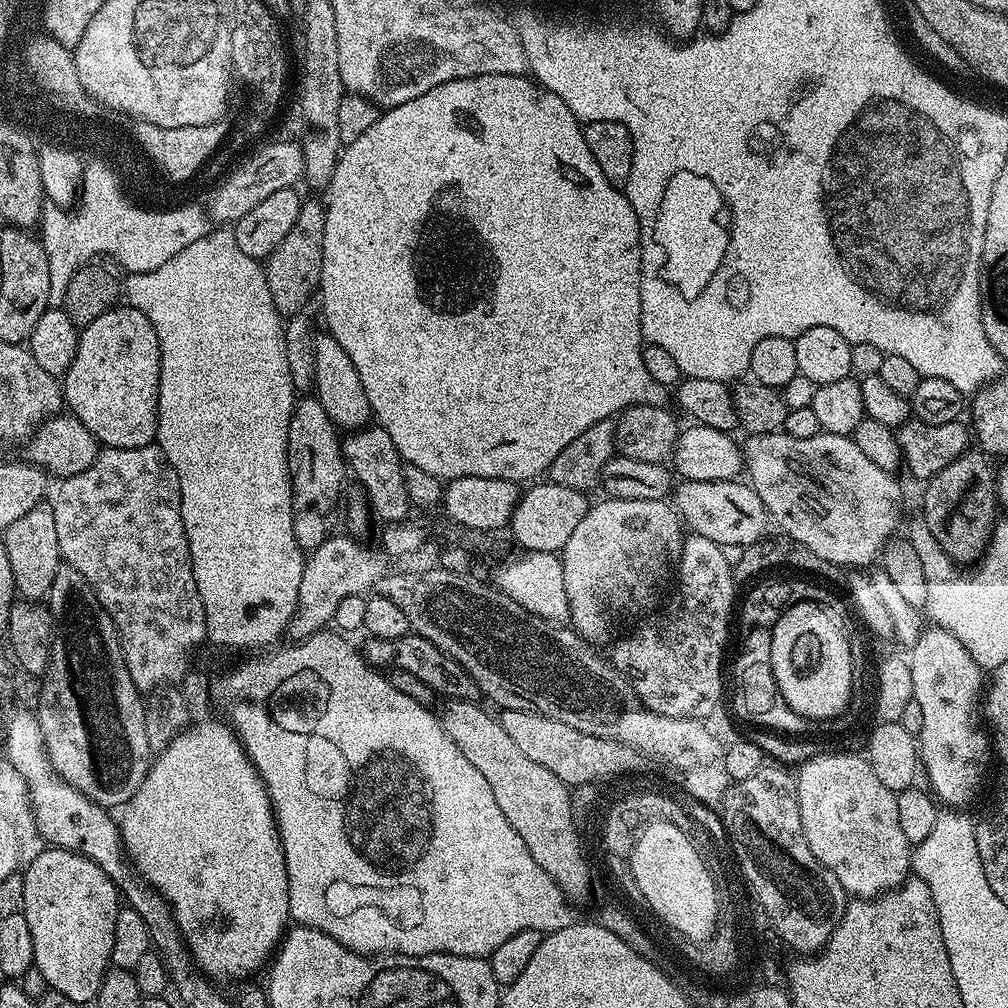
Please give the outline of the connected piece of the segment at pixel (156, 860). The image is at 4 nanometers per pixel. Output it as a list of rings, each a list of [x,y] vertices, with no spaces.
[[[223,719],[200,720],[189,723],[184,731],[175,736],[153,759],[152,767],[145,774],[144,781],[138,786],[137,792],[123,809],[124,817],[119,817],[120,837],[124,843],[124,855],[132,861],[132,867],[140,873],[140,877],[157,892],[160,892],[172,905],[172,917],[178,922],[180,933],[192,951],[192,958],[197,968],[205,977],[240,982],[247,972],[256,972],[271,961],[275,951],[284,939],[290,924],[288,914],[288,875],[286,874],[286,858],[280,841],[280,831],[276,829],[276,816],[272,812],[272,799],[268,796],[266,786],[252,764],[248,751],[244,749],[239,736]]]

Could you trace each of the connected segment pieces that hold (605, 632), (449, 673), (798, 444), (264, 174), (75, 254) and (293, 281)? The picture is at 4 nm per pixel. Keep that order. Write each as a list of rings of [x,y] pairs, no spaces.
[[[604,498],[601,504],[593,503],[588,509],[586,518],[578,522],[574,534],[570,534],[570,542],[562,550],[560,561],[562,562],[562,574],[566,578],[566,598],[570,606],[570,624],[582,639],[587,640],[593,646],[600,646],[600,643],[612,632],[612,627],[619,622],[623,616],[636,616],[639,612],[644,612],[647,608],[652,608],[656,604],[656,599],[660,596],[660,591],[664,588],[664,583],[668,580],[668,575],[673,575],[674,565],[679,561],[682,551],[682,521],[673,505],[667,499],[663,500],[613,500]]]
[[[409,634],[402,638],[378,638],[374,636],[365,639],[365,641],[362,655],[365,662],[371,664],[373,668],[377,670],[392,668],[406,670],[407,673],[420,678],[432,693],[440,698],[450,700],[477,699],[478,689],[474,678],[470,678],[470,674],[466,674],[466,670],[462,670],[462,666],[458,666],[458,662],[454,662],[454,658],[442,654],[442,650],[438,650],[438,646],[434,646],[434,642],[415,634]]]
[[[781,430],[770,434],[762,434],[761,436],[748,436],[745,441],[742,444],[742,451],[746,476],[748,472],[749,477],[747,476],[747,479],[750,481],[752,489],[758,494],[758,498],[762,498],[765,513],[771,519],[773,516],[780,523],[779,531],[783,535],[801,543],[802,546],[808,547],[818,558],[847,566],[852,570],[860,570],[865,567],[863,564],[870,563],[875,556],[877,559],[883,553],[884,545],[897,535],[896,523],[900,520],[900,484],[895,480],[897,477],[891,472],[882,470],[882,466],[874,466],[874,462],[870,462],[870,458],[866,458],[866,454],[862,454],[862,450],[858,450],[858,446],[853,442],[851,436],[835,436],[829,432],[821,432],[819,436],[814,438],[790,438],[790,434],[786,434]]]
[[[280,140],[277,144],[263,144],[259,145],[261,148],[257,152],[249,151],[243,157],[245,160],[219,181],[220,189],[213,194],[212,201],[207,201],[207,215],[217,225],[235,225],[237,220],[250,214],[258,202],[265,200],[269,194],[274,194],[274,190],[296,188],[304,180],[303,150],[299,143],[291,144],[288,140]]]
[[[107,162],[85,163],[84,177],[80,187],[76,216],[68,217],[63,207],[48,204],[40,216],[38,239],[46,250],[46,262],[50,262],[49,305],[64,303],[66,286],[79,268],[93,258],[109,256],[116,264],[125,268],[125,273],[158,270],[162,262],[170,262],[174,254],[186,250],[190,242],[198,242],[210,230],[210,220],[205,209],[169,213],[169,216],[145,215],[129,207],[125,189],[116,180]]]
[[[301,199],[298,218],[294,227],[288,231],[286,238],[274,246],[274,250],[263,261],[266,274],[266,286],[270,290],[270,298],[274,298],[274,306],[281,317],[299,316],[305,311],[308,299],[317,295],[322,278],[322,242],[326,230],[326,204],[323,199]]]

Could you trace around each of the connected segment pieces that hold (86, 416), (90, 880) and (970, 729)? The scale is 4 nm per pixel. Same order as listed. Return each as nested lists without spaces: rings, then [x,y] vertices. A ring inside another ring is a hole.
[[[114,306],[102,313],[94,322],[83,325],[78,350],[70,370],[62,377],[62,391],[67,411],[94,434],[101,445],[110,448],[137,448],[156,439],[158,414],[158,386],[160,385],[160,343],[150,318],[142,310],[131,306]]]
[[[51,846],[45,847],[33,860],[27,861],[23,873],[24,901],[22,903],[22,911],[26,918],[26,926],[30,926],[30,938],[34,938],[35,968],[42,970],[42,978],[46,978],[49,988],[58,990],[58,994],[66,994],[66,998],[74,998],[74,1002],[78,1002],[81,1006],[91,1005],[96,999],[102,978],[110,967],[112,951],[114,950],[114,922],[122,907],[122,897],[115,882],[90,858],[80,856],[77,852],[71,852],[65,848],[53,848]]]
[[[928,626],[928,629],[916,640],[910,655],[912,666],[912,698],[922,709],[922,730],[918,733],[918,760],[922,772],[928,775],[927,787],[941,805],[952,810],[960,810],[976,796],[980,783],[984,780],[984,771],[990,764],[990,740],[982,723],[982,689],[986,676],[974,662],[968,647],[962,646],[954,634],[945,628]]]

